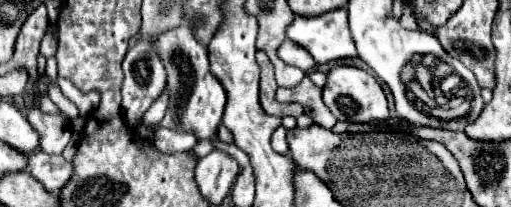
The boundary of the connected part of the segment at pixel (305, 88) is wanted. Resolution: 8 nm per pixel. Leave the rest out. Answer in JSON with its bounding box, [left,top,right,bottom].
[276,76,338,130]

